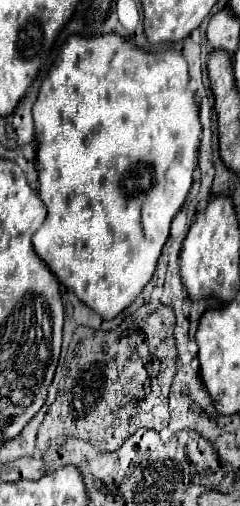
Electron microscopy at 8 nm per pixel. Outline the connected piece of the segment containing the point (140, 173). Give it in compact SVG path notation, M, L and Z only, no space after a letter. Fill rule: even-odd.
M103 34L95 38L81 38L71 36L65 46L59 52L59 58L53 62L47 78L41 84L39 98L33 106L33 120L37 130L37 160L39 160L39 196L47 206L47 220L45 224L35 232L33 236L33 248L35 254L47 264L47 268L55 274L55 278L73 290L77 298L87 304L91 310L95 310L99 316L111 320L117 314L121 314L143 290L143 286L151 280L161 248L165 240L169 238L169 226L175 214L181 210L191 182L193 182L193 170L197 164L197 150L199 150L199 138L201 138L201 122L199 122L199 110L193 102L193 94L187 90L187 62L179 52L161 52L161 54L149 54L139 50L131 40L125 40L115 34Z

